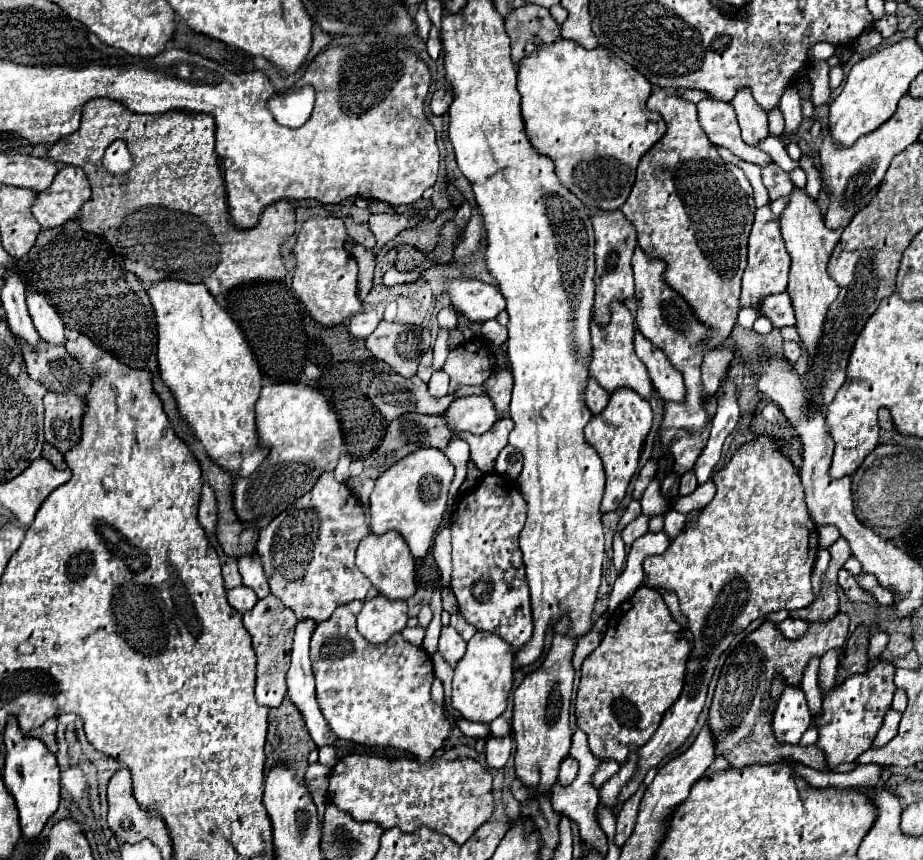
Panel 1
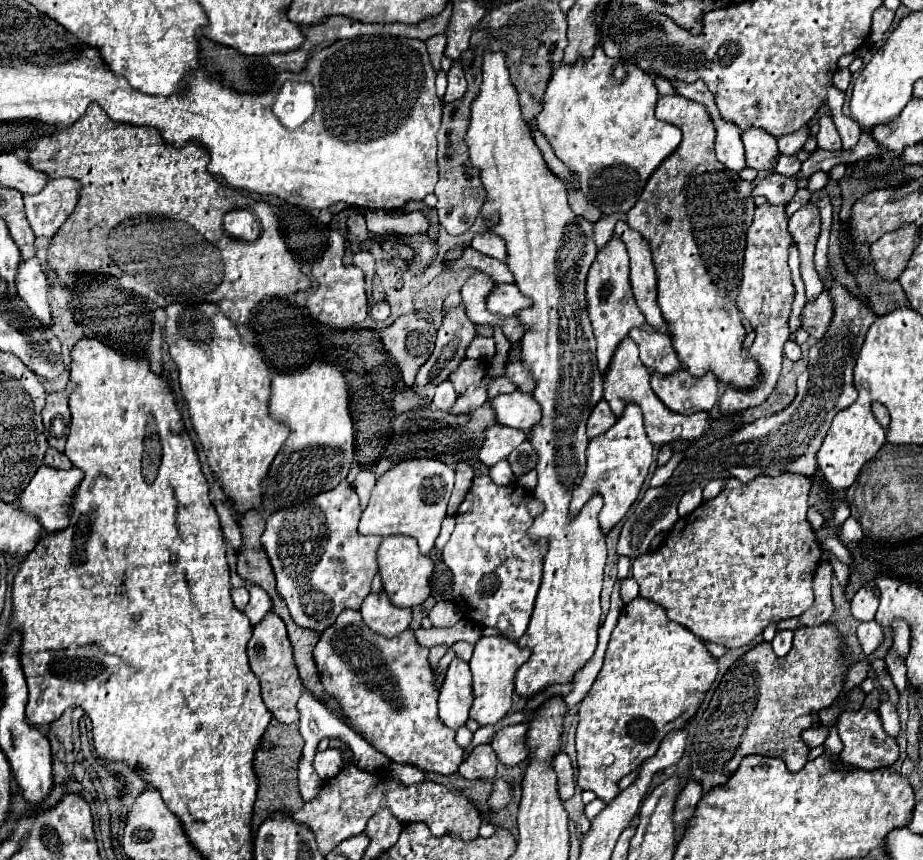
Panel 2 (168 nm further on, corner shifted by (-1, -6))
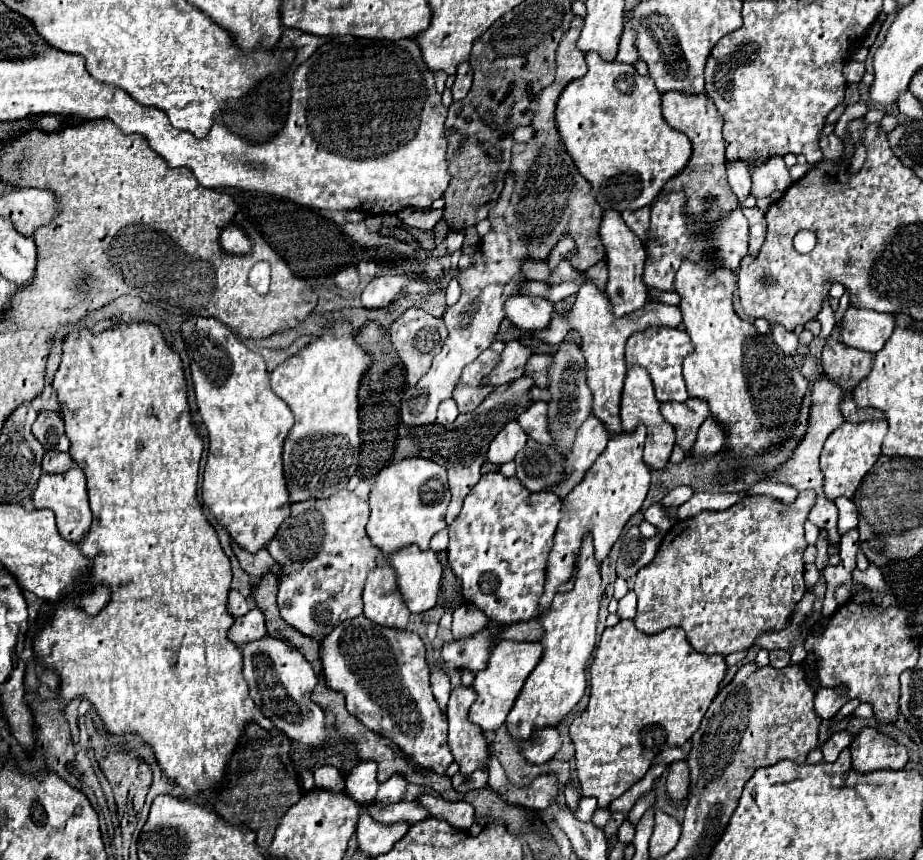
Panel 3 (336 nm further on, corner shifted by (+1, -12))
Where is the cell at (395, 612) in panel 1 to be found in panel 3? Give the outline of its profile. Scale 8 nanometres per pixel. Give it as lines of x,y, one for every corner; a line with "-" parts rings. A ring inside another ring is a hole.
382,565
370,571
364,587
364,617
378,625
404,629
410,611
398,591
396,571
392,565

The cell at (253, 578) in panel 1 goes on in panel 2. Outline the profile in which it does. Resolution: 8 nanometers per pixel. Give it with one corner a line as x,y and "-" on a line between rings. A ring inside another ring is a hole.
250,585
248,591
250,591
250,603
246,605
244,613
248,615
250,623
256,625
272,609
272,601
270,601
268,593
258,585

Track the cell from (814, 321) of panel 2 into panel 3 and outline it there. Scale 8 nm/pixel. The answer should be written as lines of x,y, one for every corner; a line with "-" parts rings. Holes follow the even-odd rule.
850,307
846,309
838,325
842,329
840,333
842,341
846,345
878,353
884,347
884,343
890,339
896,327
896,319
894,315

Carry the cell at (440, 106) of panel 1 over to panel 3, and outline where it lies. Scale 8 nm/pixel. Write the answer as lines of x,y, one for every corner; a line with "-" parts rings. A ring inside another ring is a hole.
460,63
458,73
456,73
456,81
454,81
454,87
452,87
454,101
464,99
466,93
470,91
470,85
472,85
472,67
468,63

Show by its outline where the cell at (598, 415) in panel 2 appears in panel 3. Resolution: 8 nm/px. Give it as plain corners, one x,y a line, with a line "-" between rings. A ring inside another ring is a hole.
590,415
576,433
572,451
566,461
566,479
560,485
552,485
546,490
563,499
584,479
586,471
592,467
598,455
606,449
608,439
610,439
610,433
606,431
606,427
596,417

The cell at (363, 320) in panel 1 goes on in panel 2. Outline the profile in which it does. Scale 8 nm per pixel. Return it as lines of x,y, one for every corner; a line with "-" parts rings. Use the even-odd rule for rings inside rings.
382,301
382,303
370,307
370,317
372,317
374,323
382,323
388,315
390,315
390,307
388,307
386,301

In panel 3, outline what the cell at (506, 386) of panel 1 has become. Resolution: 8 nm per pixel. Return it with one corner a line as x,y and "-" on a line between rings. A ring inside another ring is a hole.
532,355
526,365
528,377
524,375
508,385
496,387
494,393
490,393
472,413
458,415
458,419
452,425
424,425
418,429
408,429
408,427
400,425
394,461
406,459
406,457
426,457
444,467
452,467
456,463
470,463
472,459
476,459
478,455
488,451
490,441
506,423
514,421
518,415
522,415
522,411
526,411
534,403
534,399
528,395
530,389
534,387
534,381
538,387
548,387
546,373
548,373
550,365
552,365
552,355

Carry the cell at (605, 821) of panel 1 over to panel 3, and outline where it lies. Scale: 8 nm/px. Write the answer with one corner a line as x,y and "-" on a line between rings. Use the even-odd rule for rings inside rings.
630,619
608,627
602,633
590,665
592,695
588,709
570,725
570,737
576,745
576,775
582,795
596,797
598,807
608,809
614,799
646,775
658,753
668,747
684,745
698,731
706,709
718,695
724,675
724,655
704,655
694,651
680,627
668,627
658,635
640,633

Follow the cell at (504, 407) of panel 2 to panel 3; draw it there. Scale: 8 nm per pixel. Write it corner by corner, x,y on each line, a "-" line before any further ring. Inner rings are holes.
536,401
528,411
522,413
522,417
518,417
518,423
528,433
530,439
548,443
548,445
556,443
548,429
548,403
546,401

